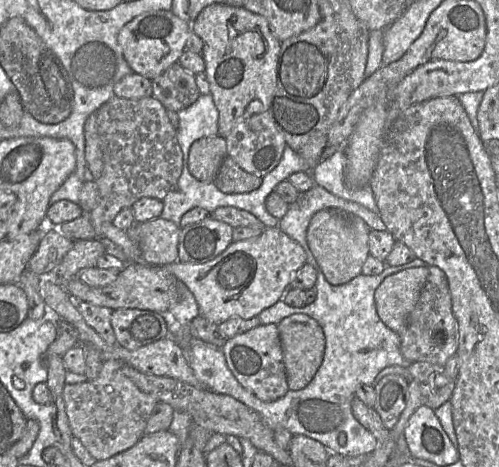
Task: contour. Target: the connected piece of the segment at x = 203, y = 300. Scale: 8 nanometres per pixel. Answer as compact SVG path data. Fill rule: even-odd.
M267 227L258 237L231 242L218 256L204 263L175 262L163 266L165 270L182 281L194 295L200 309L200 315L219 325L232 318L250 319L258 316L264 309L278 302L282 295L291 289L294 274L305 263L306 253L299 243L289 237L279 227Z

